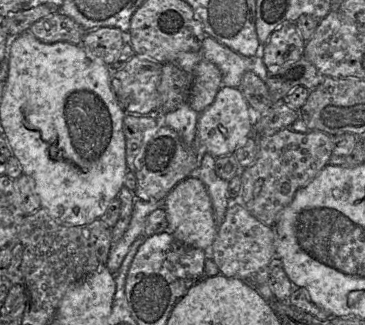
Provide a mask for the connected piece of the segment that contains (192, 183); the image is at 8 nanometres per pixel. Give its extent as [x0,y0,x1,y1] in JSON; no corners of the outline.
[164,177,218,251]

